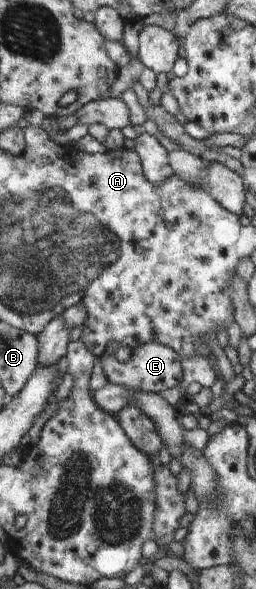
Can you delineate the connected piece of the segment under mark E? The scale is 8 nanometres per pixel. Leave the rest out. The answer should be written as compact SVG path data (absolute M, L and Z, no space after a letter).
M150 341L130 349L130 355L125 362L119 362L114 355L99 356L101 368L107 382L115 385L125 386L128 390L146 391L159 393L165 388L177 386L182 378L181 358L167 346Z

